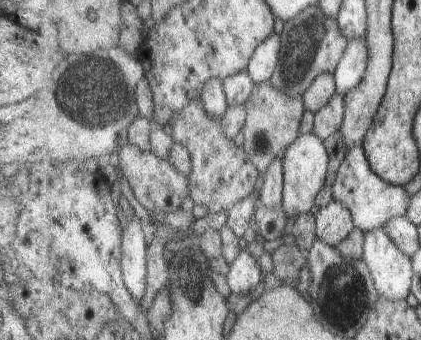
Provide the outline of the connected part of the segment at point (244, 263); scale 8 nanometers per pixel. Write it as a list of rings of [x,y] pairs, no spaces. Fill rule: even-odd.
[[[246,252],[230,266],[227,277],[232,293],[250,296],[264,282],[264,271],[259,258],[252,252]]]

